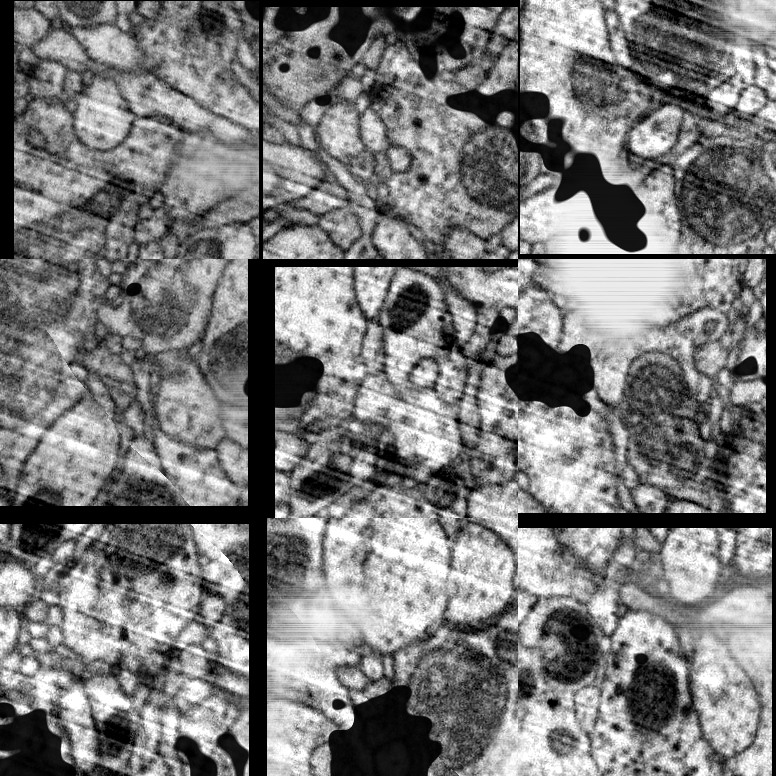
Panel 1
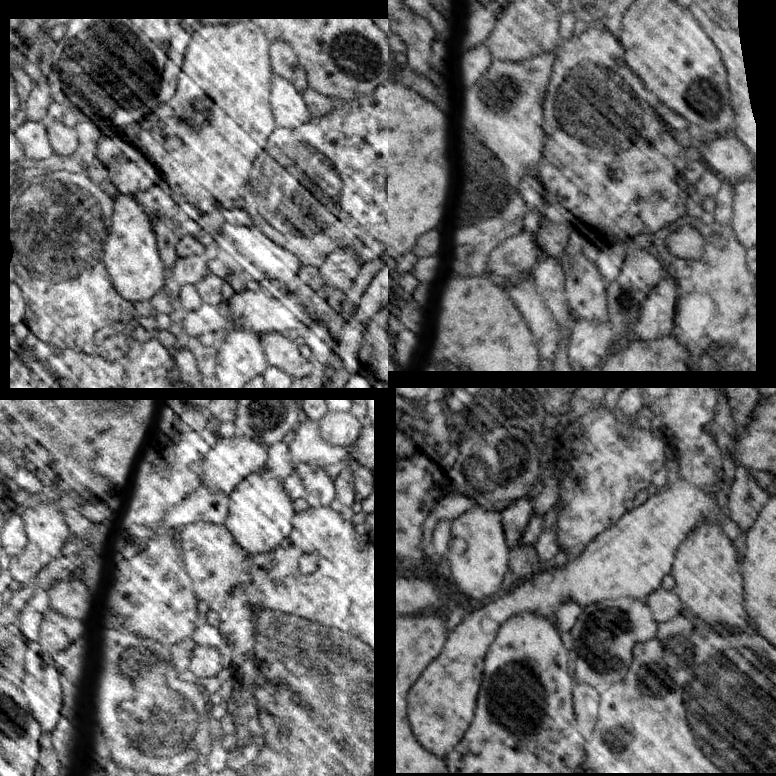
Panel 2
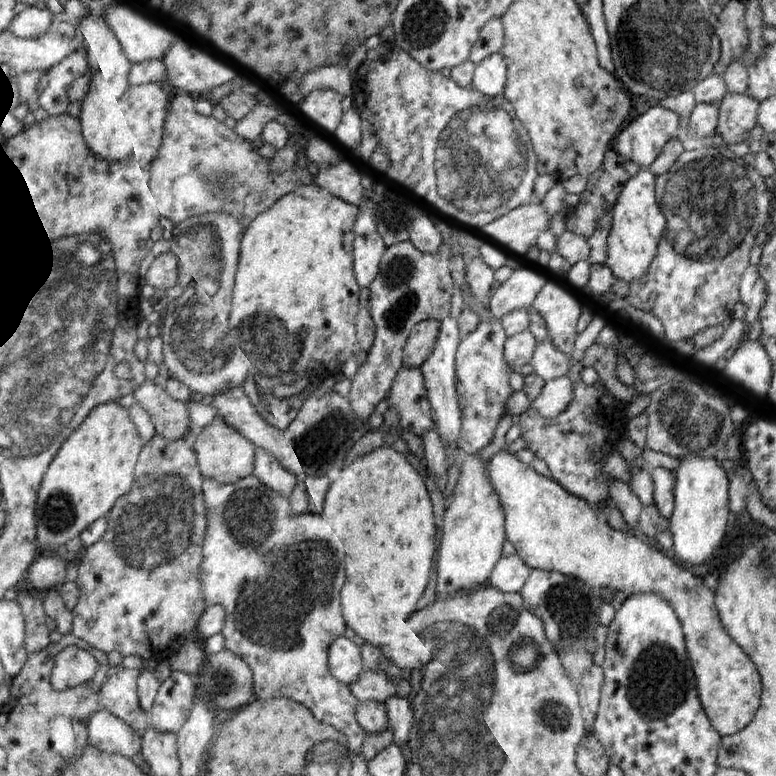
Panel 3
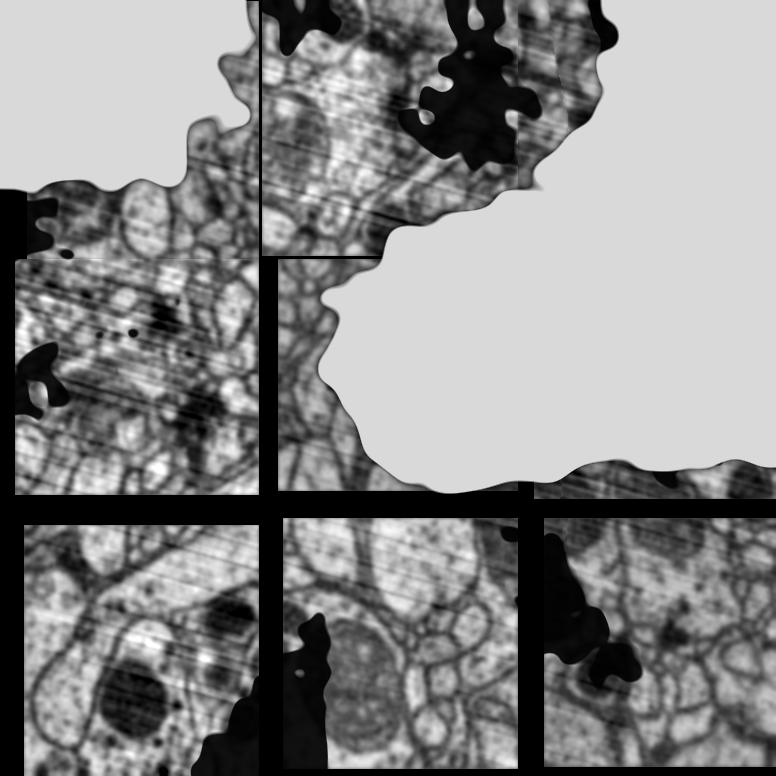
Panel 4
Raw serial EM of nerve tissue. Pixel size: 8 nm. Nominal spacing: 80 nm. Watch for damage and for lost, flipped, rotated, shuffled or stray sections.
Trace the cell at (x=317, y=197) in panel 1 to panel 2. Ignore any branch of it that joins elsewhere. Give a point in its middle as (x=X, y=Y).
(x=72, y=598)

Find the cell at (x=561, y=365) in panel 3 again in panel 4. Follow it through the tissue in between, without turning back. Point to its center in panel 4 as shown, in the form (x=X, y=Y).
(x=242, y=359)

